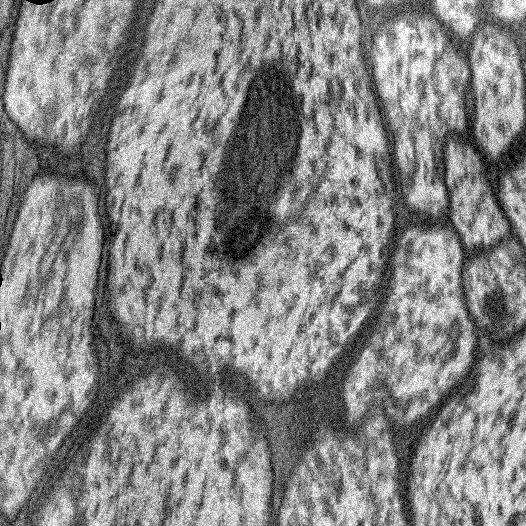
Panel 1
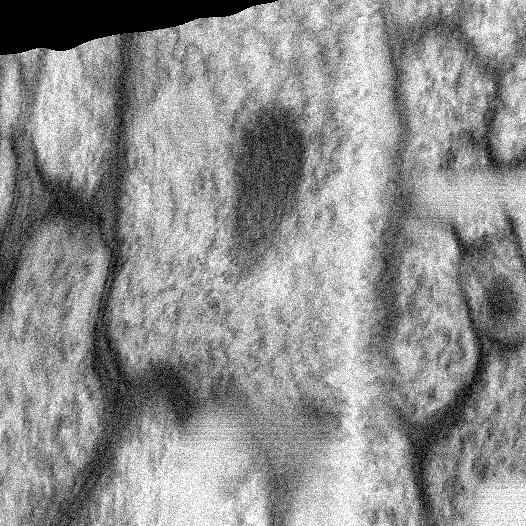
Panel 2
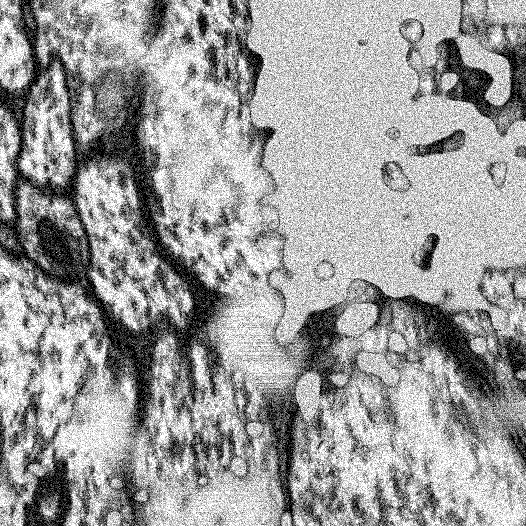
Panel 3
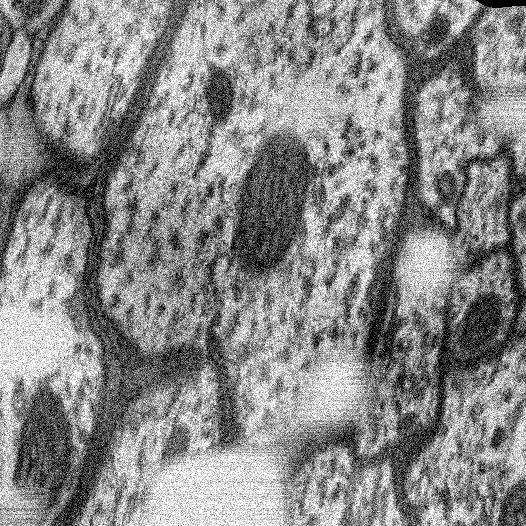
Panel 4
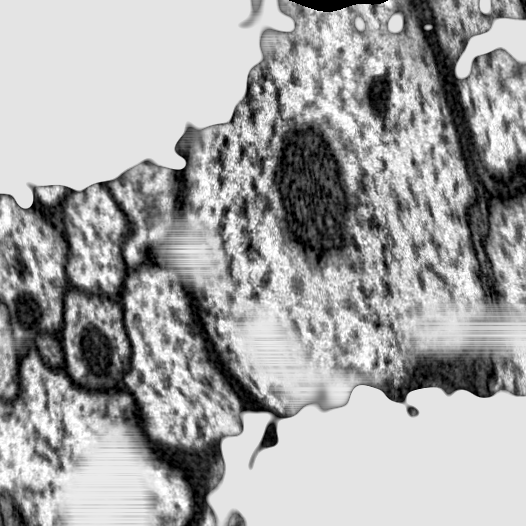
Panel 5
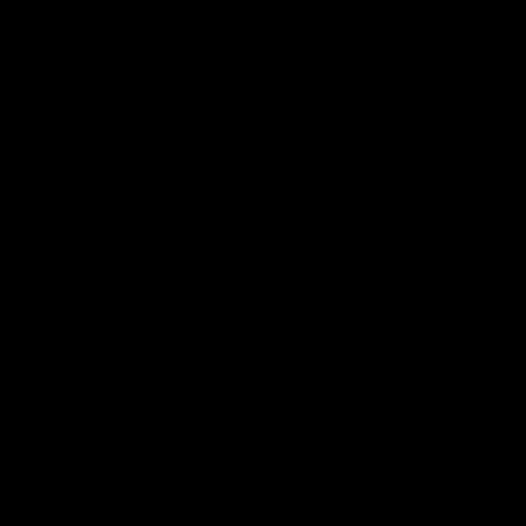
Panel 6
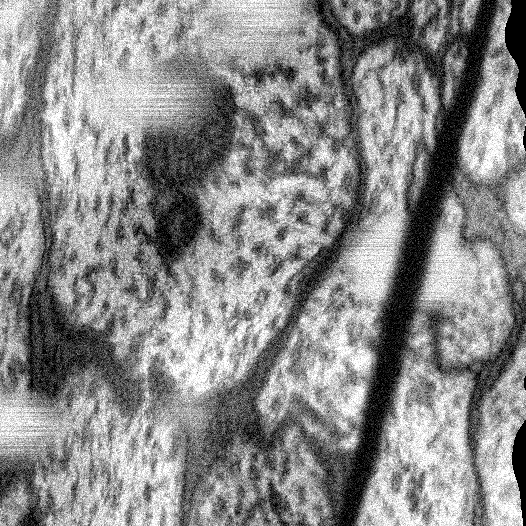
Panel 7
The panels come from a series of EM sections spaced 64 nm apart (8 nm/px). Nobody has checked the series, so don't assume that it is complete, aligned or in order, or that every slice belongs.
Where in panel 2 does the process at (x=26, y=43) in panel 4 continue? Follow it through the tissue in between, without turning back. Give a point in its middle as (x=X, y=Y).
(x=9, y=97)

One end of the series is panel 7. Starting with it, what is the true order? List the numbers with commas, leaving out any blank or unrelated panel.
7, 1, 2, 3, 5, 4

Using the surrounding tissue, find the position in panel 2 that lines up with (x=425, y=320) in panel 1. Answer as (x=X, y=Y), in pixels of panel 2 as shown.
(x=426, y=319)

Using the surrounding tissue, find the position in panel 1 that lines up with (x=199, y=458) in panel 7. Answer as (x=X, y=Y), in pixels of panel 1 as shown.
(x=283, y=446)

